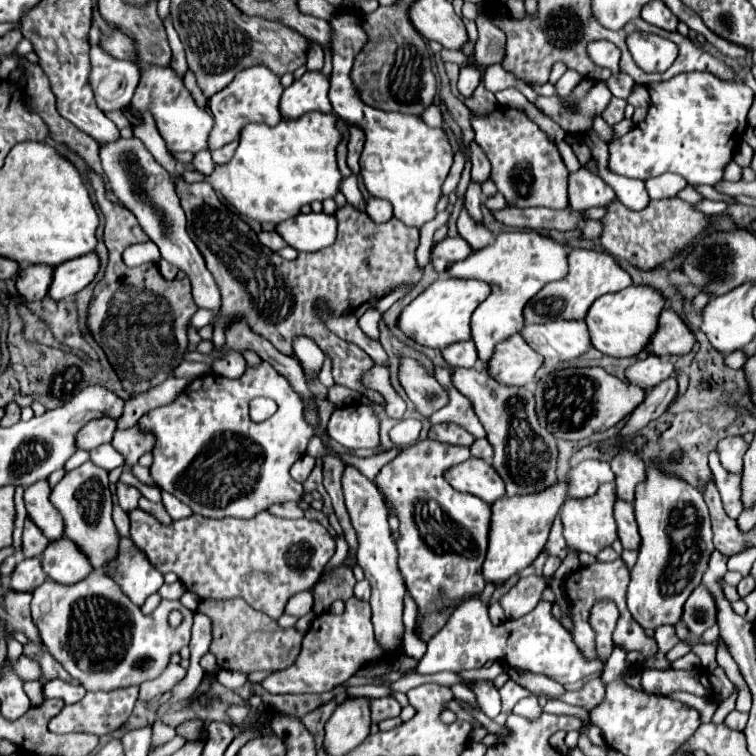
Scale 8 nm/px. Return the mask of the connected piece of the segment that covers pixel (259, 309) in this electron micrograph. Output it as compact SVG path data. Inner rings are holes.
M182 176L172 180L176 184L182 208L188 214L188 234L192 242L200 246L200 254L204 254L204 262L208 262L208 270L220 286L222 312L220 322L214 326L214 346L220 348L224 344L224 332L236 320L246 320L252 332L260 334L272 342L276 350L292 358L296 356L292 340L296 336L308 336L326 356L330 356L336 384L352 388L362 396L368 396L372 402L382 404L384 398L378 392L372 392L360 384L362 374L374 364L372 358L356 344L334 336L318 320L314 302L316 298L326 298L334 314L350 314L368 302L368 298L382 298L402 282L416 284L422 278L422 270L416 268L418 230L404 226L396 218L376 224L368 218L368 214L356 212L350 204L346 204L336 212L336 242L318 252L300 252L296 260L288 262L280 256L272 258L272 252L258 242L256 232L216 196L208 182L186 184Z

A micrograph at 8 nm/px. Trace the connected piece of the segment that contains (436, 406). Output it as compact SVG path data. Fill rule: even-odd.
M400 358L398 380L420 416L428 418L448 404L448 390L414 358ZM426 394L434 394L434 402L428 402Z

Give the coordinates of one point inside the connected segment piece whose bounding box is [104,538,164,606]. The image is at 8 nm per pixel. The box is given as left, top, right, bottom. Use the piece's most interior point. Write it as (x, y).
(131, 570)

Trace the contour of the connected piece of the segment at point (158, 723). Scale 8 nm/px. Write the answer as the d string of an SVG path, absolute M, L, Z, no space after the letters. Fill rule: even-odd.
M158 716L156 720L154 720L154 738L152 738L152 748L156 748L156 746L160 746L160 744L166 744L170 738L174 738L176 736L176 732L174 732L174 728L172 726L166 726L164 722L162 722L162 718Z

